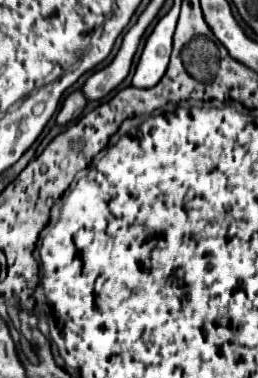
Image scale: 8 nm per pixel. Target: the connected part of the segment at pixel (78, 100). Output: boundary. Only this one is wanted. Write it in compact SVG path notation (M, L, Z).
M82 90L72 92L72 94L64 100L64 104L62 104L62 110L60 110L60 114L58 114L58 124L60 124L60 126L66 126L68 122L76 120L76 118L82 114L82 110L84 110L86 104L88 104L88 100L86 100L86 96L82 94Z

